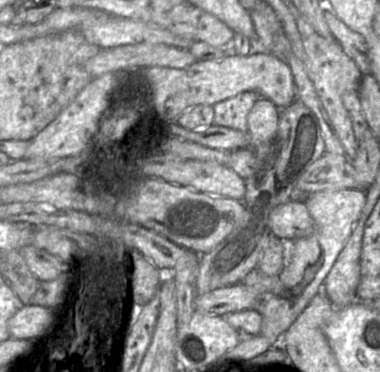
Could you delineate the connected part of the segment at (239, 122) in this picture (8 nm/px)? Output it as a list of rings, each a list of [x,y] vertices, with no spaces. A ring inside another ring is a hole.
[[[255,91],[242,92],[213,105],[215,125],[248,132],[247,115],[262,95]]]

